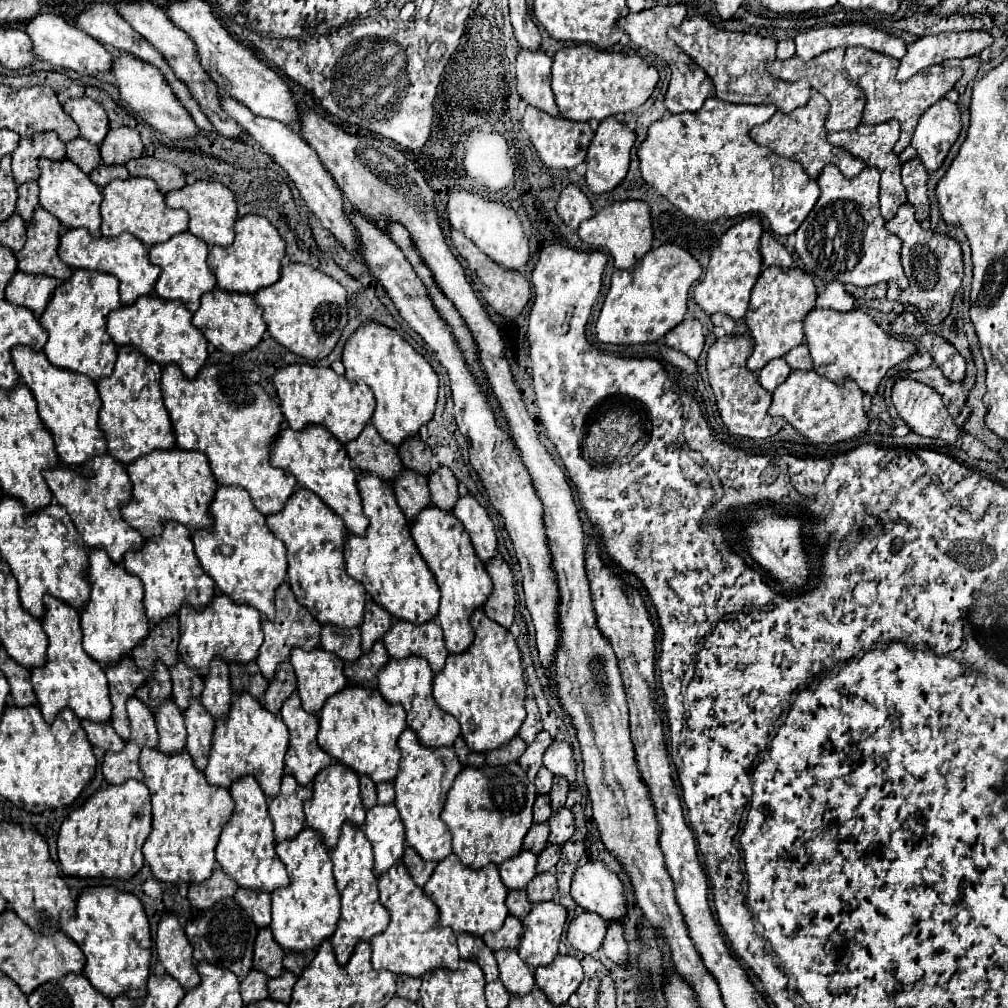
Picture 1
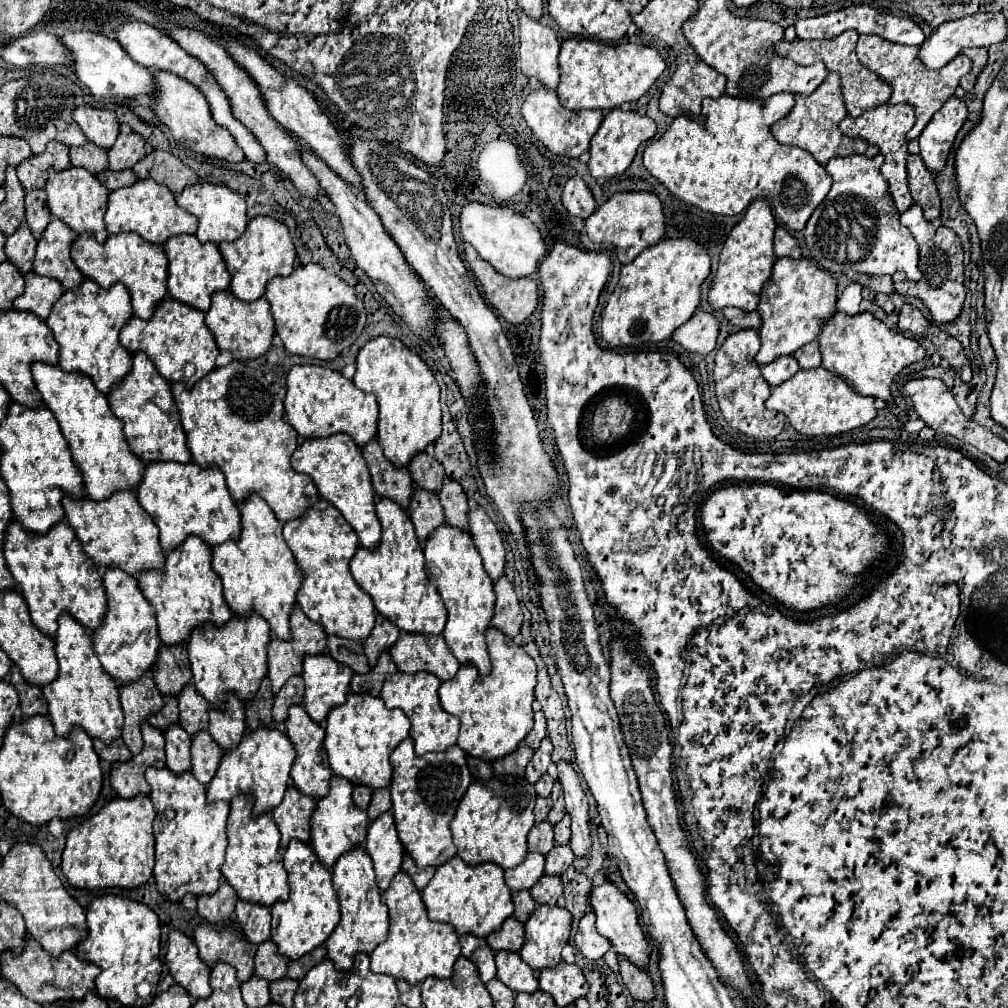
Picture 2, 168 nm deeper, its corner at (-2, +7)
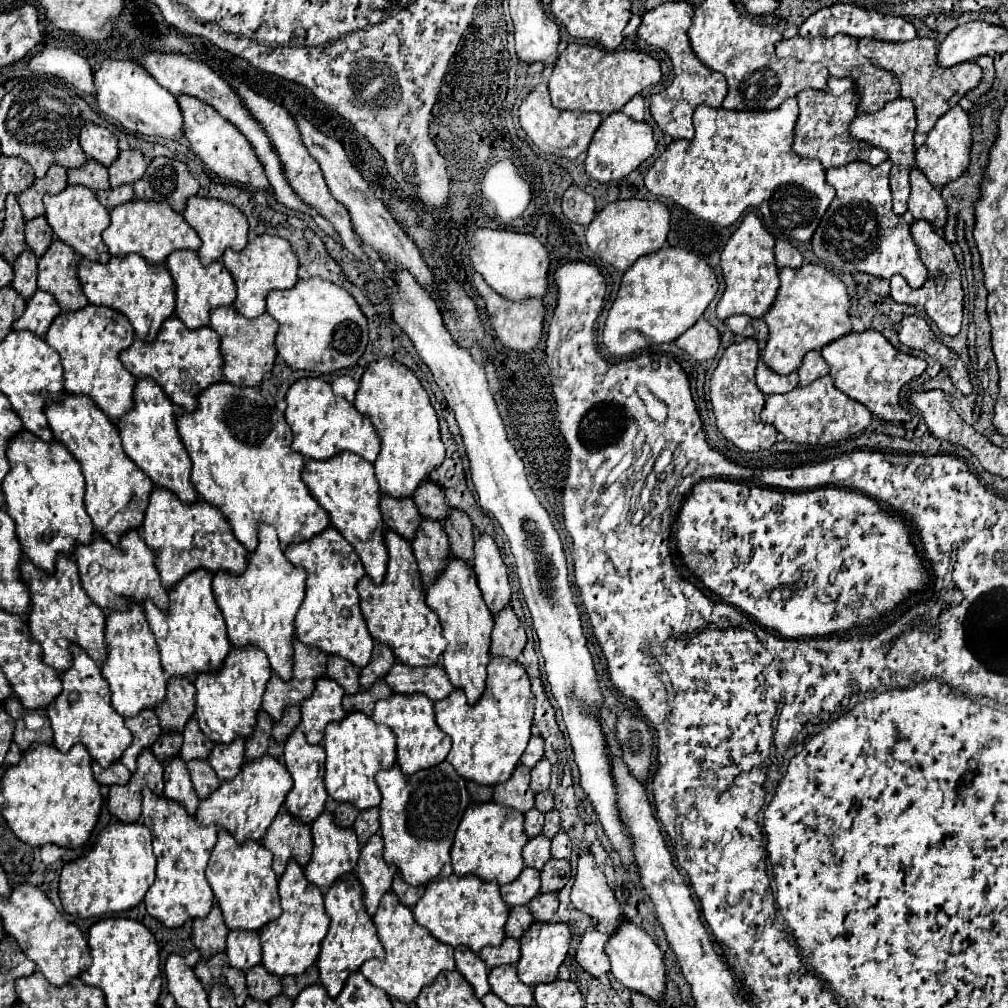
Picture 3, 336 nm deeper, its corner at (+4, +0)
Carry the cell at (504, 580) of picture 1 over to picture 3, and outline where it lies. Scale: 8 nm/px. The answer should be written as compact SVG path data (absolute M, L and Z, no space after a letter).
M506 606L498 616L494 616L494 630L492 630L492 644L490 654L492 656L506 656L510 660L516 660L526 644L526 632L516 618L514 610Z

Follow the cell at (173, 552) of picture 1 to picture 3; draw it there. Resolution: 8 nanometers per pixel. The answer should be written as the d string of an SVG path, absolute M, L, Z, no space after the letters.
M194 570L168 590L168 610L162 612L152 600L146 600L144 612L156 636L162 668L170 676L194 676L196 672L214 672L230 650L226 624L212 594L210 570Z

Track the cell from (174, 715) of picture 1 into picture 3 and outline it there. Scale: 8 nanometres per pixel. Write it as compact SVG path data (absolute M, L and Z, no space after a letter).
M172 756L164 762L164 796L184 804L188 814L196 814L200 800L192 788L186 762L180 756Z

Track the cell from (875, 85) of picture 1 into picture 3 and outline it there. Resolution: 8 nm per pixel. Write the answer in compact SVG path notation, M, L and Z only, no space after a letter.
M862 38L858 42L858 50L864 58L868 58L874 66L892 72L900 80L902 86L900 96L914 102L916 118L918 118L918 126L916 126L918 134L928 134L934 128L936 120L942 114L946 114L948 108L956 106L958 100L968 90L976 88L976 84L982 78L982 68L976 62L962 62L952 68L940 68L936 64L936 48L938 42L932 38L914 38L910 42L900 42L900 44L880 42L872 38Z

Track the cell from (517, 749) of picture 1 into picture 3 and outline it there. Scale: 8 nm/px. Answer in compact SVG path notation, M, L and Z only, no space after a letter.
M518 764L510 780L494 786L494 802L502 806L528 812L534 806L534 792L530 790L530 768Z

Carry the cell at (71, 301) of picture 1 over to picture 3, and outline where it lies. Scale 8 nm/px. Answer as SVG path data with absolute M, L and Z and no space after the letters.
M94 304L74 312L60 312L50 324L44 340L62 358L66 392L90 396L112 422L132 408L132 390L136 380L126 372L118 354L134 342L134 328L122 312Z

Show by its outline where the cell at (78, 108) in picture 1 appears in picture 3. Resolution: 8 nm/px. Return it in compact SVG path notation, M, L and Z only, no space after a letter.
M86 122L80 130L80 146L86 154L86 158L94 158L104 166L110 166L118 156L116 136L104 128L96 126L92 122Z

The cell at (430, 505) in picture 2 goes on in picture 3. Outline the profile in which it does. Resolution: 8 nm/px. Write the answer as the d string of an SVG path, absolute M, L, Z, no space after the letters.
M422 518L422 524L418 524L418 532L410 544L422 574L422 582L426 586L436 578L436 574L444 568L446 558L450 556L448 536L444 534L440 522Z

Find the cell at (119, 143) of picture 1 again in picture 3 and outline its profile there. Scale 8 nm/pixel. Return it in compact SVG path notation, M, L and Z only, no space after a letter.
M126 150L118 154L118 160L108 168L110 172L110 186L122 186L122 184L132 184L140 180L146 172L146 162L142 152L138 150Z

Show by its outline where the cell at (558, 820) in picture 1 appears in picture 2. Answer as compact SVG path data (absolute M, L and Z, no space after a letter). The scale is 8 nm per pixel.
M568 813L564 815L564 819L558 825L554 825L554 841L558 845L568 845L568 841L570 841L570 821L568 821Z

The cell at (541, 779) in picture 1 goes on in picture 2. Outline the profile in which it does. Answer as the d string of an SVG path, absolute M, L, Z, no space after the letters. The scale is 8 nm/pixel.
M544 775L536 785L536 793L540 795L540 797L550 797L550 793L552 793L552 787L554 787L554 777L552 775Z

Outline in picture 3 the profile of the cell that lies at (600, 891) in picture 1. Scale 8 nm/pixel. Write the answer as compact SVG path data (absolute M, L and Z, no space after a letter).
M622 920L622 924L618 924L618 932L610 934L610 940L606 944L606 954L612 962L612 974L614 978L624 984L630 990L636 990L656 1002L662 1000L664 996L664 960L662 960L662 952L660 948L654 944L654 940L634 922L630 920Z

